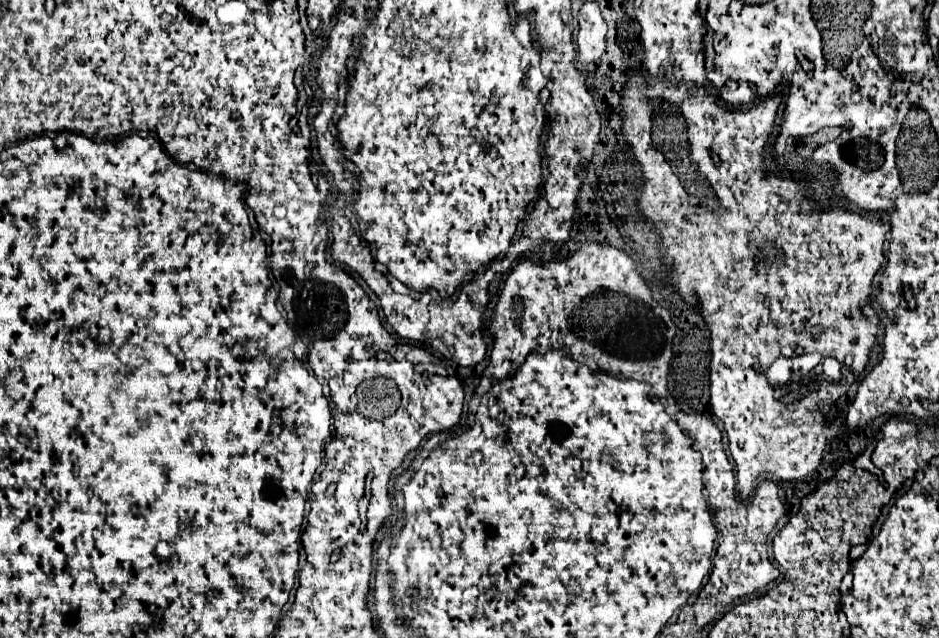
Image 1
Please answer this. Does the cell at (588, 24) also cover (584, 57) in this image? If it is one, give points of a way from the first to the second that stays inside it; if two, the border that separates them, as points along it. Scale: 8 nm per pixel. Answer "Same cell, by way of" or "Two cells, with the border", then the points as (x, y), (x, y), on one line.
Same cell, by way of (583, 41)

